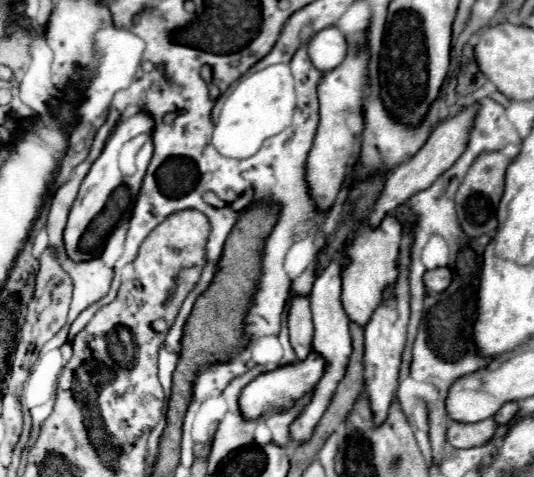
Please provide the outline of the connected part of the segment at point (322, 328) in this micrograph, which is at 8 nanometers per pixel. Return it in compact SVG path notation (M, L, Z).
M338 255L314 281L314 287L310 291L310 307L312 307L312 319L314 319L314 337L312 337L312 351L316 351L326 367L324 367L324 375L322 379L318 381L314 393L312 393L312 399L310 403L300 411L300 415L292 421L290 425L290 447L288 451L294 451L298 445L310 441L310 437L314 435L316 431L316 425L320 423L324 411L328 409L330 401L332 401L332 395L338 387L338 383L342 381L344 373L346 373L346 365L348 365L348 359L350 359L350 353L352 353L352 341L350 341L350 331L348 331L348 315L340 303L340 291L342 291L342 283L340 283L340 271L342 271L342 265L344 265L344 259Z

